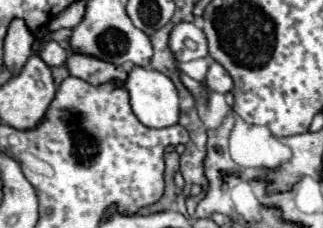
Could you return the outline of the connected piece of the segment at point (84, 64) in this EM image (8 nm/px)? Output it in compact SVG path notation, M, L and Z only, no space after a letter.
M68 48L66 68L72 76L84 78L88 82L108 82L108 80L124 80L126 78L126 70L122 66L104 62L96 56L88 56L88 54L70 50L70 48Z

